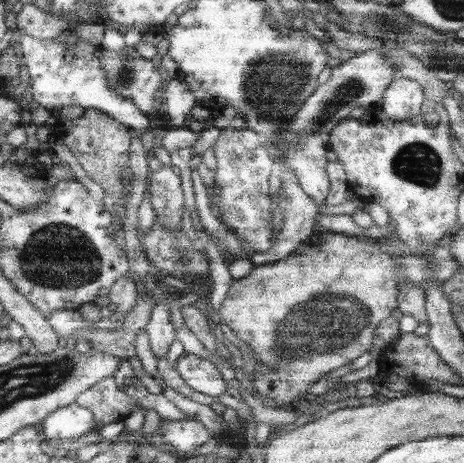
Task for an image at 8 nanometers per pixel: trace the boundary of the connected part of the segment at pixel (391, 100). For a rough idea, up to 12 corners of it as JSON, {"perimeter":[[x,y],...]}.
{"perimeter":[[395,77],[378,103],[382,117],[406,121],[421,113],[422,86]]}

